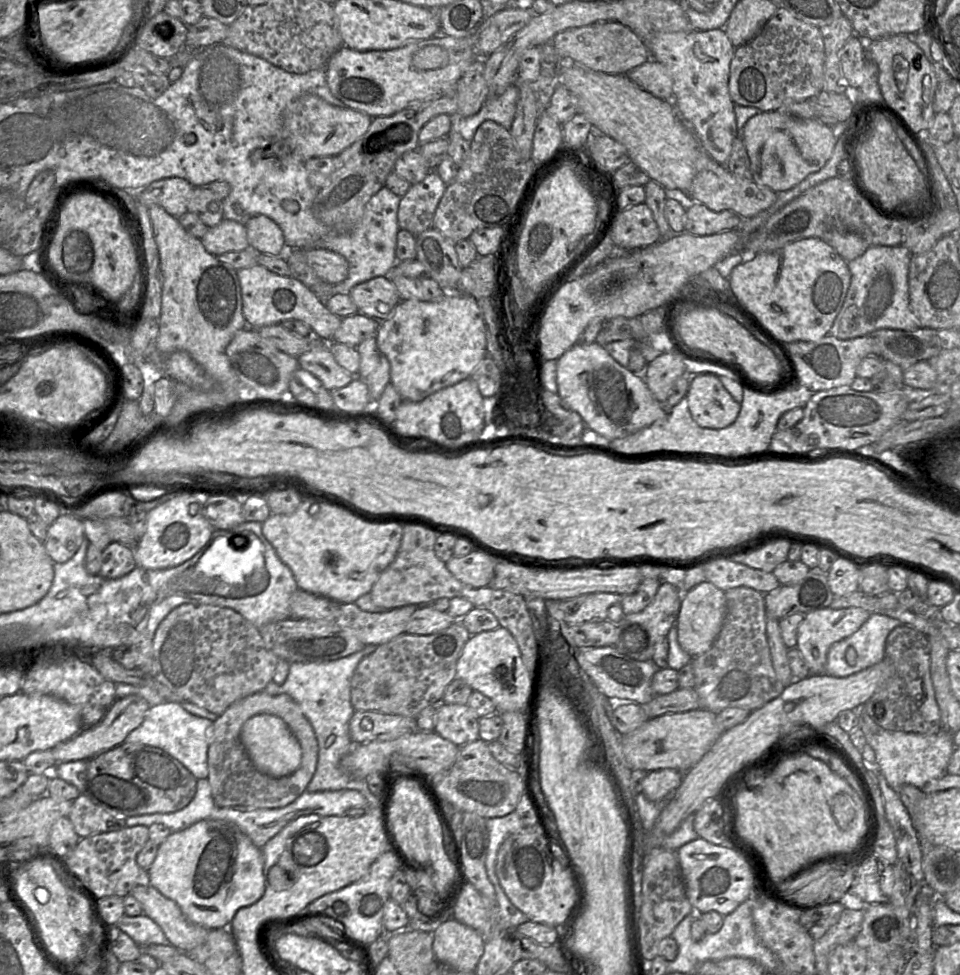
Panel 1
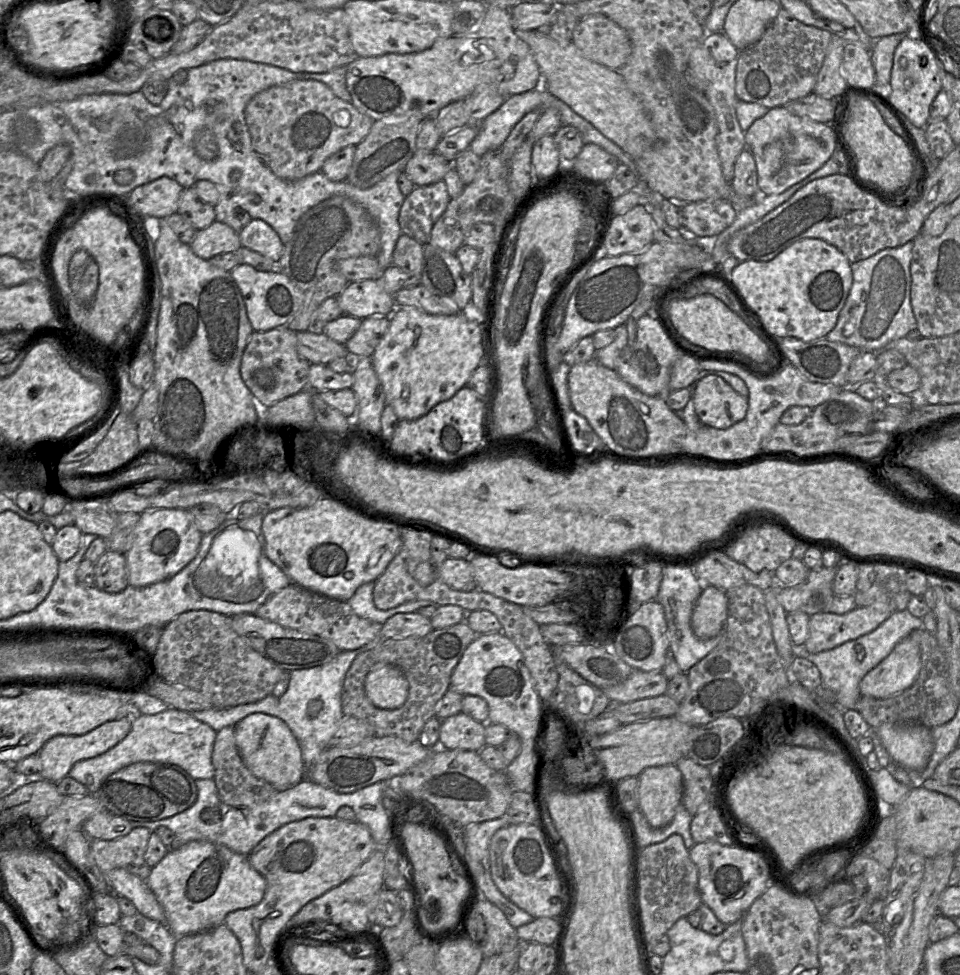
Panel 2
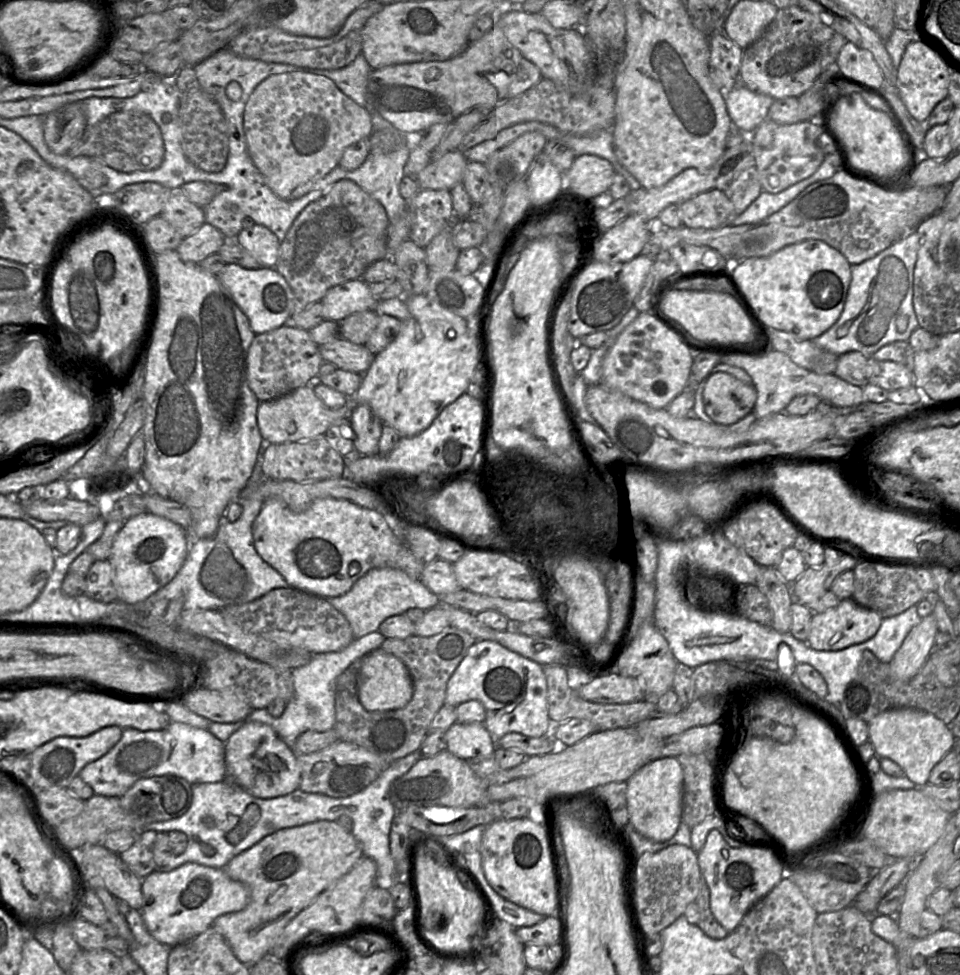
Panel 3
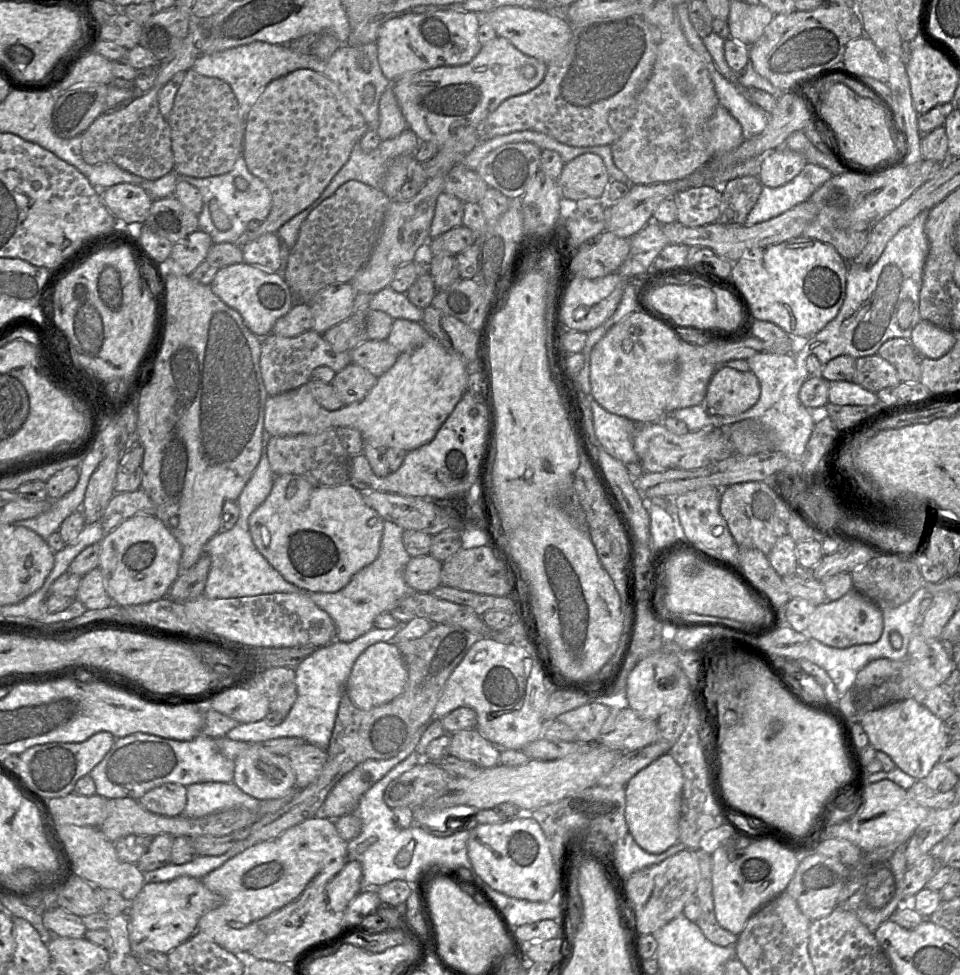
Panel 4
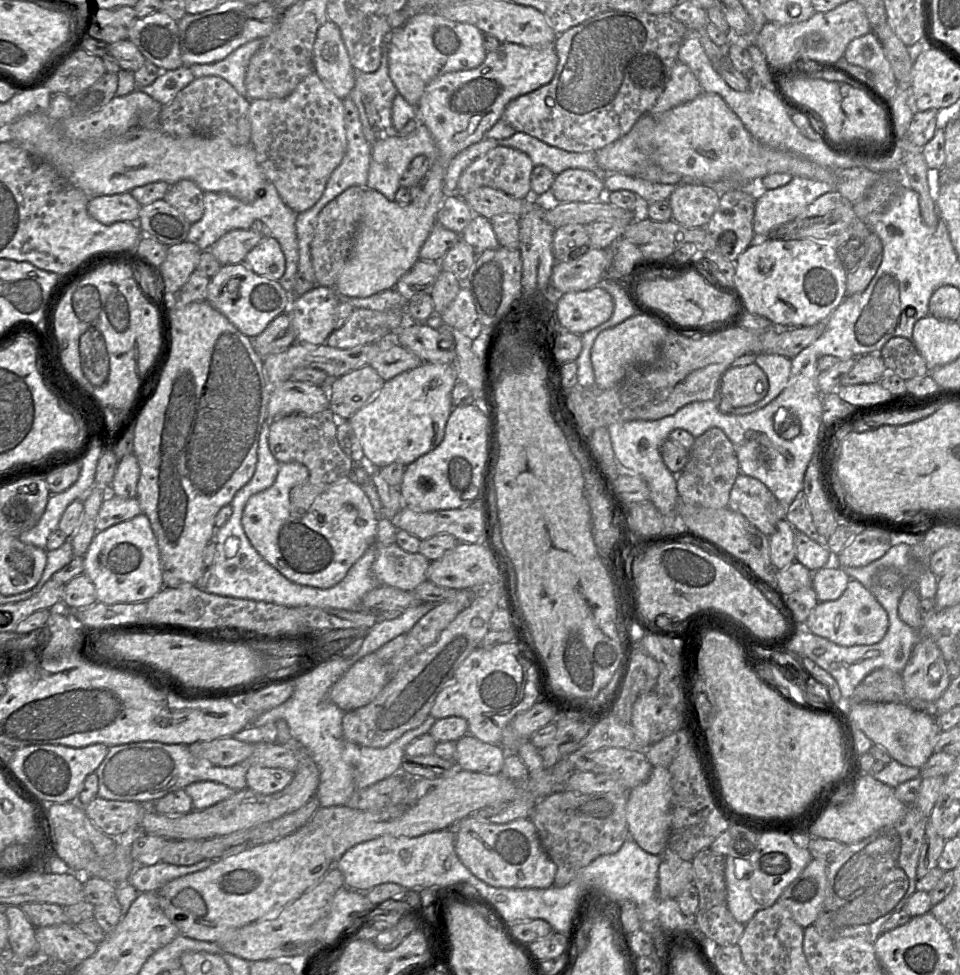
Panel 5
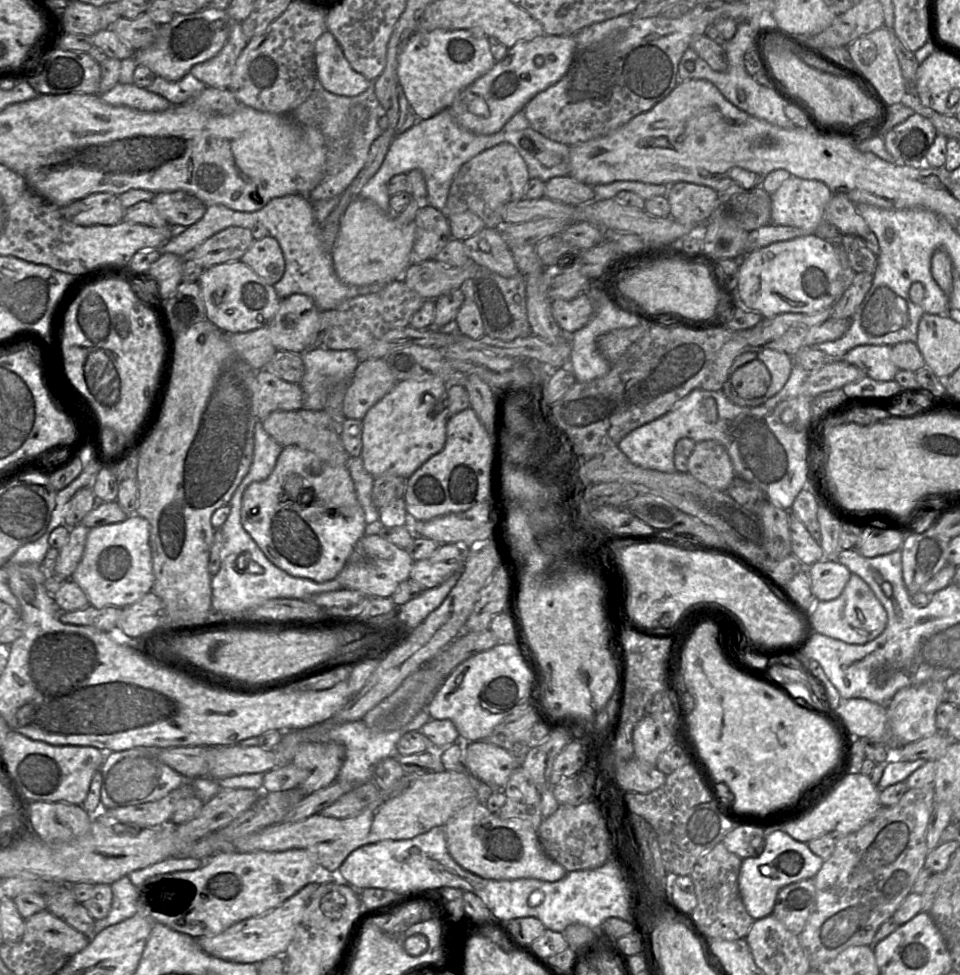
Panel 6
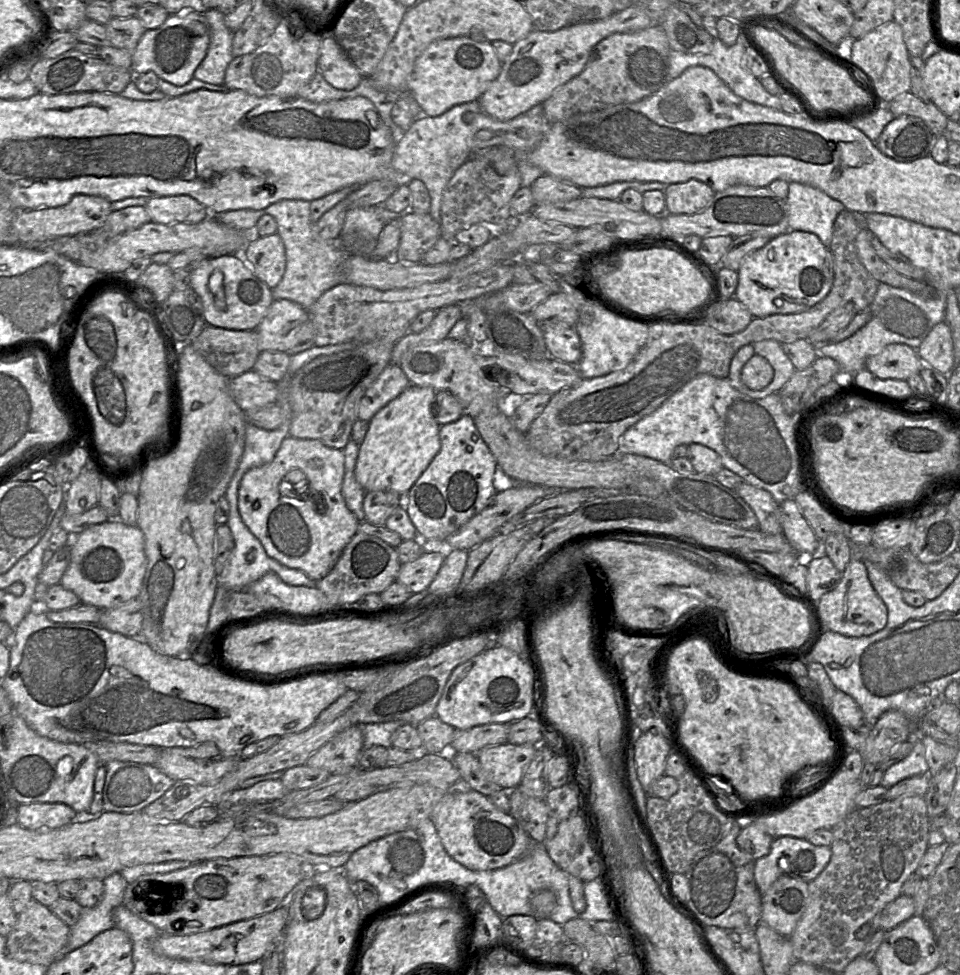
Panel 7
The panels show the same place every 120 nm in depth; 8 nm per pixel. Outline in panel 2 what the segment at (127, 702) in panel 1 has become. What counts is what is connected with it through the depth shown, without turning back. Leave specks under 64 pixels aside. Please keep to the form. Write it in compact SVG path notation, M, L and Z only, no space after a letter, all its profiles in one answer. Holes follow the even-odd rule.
M123 717L107 721L90 732L79 736L58 735L52 737L38 752L41 762L40 777L53 783L59 782L68 775L75 763L99 756L121 742L131 731L134 719Z

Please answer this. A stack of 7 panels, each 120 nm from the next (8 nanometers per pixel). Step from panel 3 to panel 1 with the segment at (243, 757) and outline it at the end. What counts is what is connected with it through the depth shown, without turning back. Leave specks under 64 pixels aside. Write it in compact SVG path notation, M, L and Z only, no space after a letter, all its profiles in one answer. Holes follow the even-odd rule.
M259 714L247 720L240 731L240 739L254 767L262 774L282 778L293 774L302 759L301 746L287 724L278 716Z

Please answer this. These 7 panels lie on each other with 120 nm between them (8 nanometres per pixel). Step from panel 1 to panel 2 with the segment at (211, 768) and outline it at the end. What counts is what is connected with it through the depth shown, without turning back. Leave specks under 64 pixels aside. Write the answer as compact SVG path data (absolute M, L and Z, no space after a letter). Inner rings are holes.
M227 726L216 734L212 753L214 778L219 798L222 803L234 807L258 806L272 799L278 791L266 781L257 778L245 766L239 753L235 726Z

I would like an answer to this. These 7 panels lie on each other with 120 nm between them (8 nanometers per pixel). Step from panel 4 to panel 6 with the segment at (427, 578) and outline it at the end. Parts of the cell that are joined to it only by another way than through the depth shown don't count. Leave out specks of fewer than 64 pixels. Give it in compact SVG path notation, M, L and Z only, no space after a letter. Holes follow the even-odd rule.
M364 535L354 546L343 569L335 579L342 588L358 590L368 596L391 597L398 585L410 578L414 560L404 548L391 543L380 535Z

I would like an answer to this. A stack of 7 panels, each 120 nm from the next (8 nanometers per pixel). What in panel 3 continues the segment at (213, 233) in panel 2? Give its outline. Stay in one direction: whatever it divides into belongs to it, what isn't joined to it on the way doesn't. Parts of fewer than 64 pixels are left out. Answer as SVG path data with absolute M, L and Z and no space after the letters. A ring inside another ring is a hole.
M205 222L197 231L184 238L176 251L183 261L199 264L207 256L218 253L226 240L217 228Z

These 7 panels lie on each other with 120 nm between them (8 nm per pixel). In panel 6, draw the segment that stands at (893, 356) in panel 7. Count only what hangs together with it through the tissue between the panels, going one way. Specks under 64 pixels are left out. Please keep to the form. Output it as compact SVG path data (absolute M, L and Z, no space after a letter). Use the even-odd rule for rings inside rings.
M862 345L848 351L842 359L860 368L877 381L892 381L899 369L890 359L891 346Z

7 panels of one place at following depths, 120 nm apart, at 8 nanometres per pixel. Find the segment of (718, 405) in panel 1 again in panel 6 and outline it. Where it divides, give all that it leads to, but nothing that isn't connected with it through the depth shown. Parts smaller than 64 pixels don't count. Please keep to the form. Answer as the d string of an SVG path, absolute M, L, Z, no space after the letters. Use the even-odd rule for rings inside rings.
M757 358L740 366L730 377L736 394L744 399L764 396L771 385L771 374Z

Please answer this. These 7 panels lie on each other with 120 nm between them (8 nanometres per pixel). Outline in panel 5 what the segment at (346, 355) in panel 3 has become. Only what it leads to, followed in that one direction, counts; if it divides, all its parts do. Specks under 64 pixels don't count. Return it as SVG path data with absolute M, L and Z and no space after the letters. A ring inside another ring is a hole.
M394 345L375 356L369 365L387 381L404 371L416 368L421 363L422 360L416 354L401 345Z

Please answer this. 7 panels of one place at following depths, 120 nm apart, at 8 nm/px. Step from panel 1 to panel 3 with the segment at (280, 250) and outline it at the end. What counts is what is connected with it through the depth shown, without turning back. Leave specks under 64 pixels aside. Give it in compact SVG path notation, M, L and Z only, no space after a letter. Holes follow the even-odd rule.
M255 224L249 229L242 229L235 240L245 248L259 263L262 267L274 268L277 264L278 257L280 254L281 241L278 237L267 227Z

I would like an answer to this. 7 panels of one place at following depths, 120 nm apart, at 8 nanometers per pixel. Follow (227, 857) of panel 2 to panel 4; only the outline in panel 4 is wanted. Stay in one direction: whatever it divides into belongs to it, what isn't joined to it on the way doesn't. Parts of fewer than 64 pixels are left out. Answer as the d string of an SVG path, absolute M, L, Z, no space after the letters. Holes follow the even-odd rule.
M180 876L169 882L144 884L135 899L129 902L129 942L138 959L149 952L168 954L191 938L200 918L224 903L222 896L210 891L201 879Z

